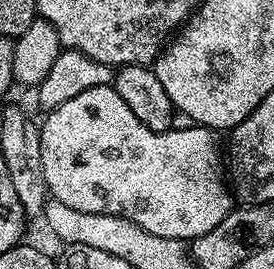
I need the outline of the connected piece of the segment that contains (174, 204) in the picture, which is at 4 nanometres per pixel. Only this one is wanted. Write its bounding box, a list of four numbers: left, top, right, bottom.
[39,85,235,240]

